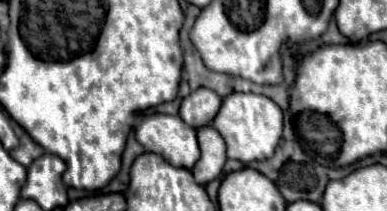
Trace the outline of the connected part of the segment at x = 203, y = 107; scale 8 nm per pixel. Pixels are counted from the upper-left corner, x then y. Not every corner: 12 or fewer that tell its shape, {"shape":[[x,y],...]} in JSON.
{"shape":[[197,89],[183,99],[179,117],[199,129],[219,111],[215,91]]}

